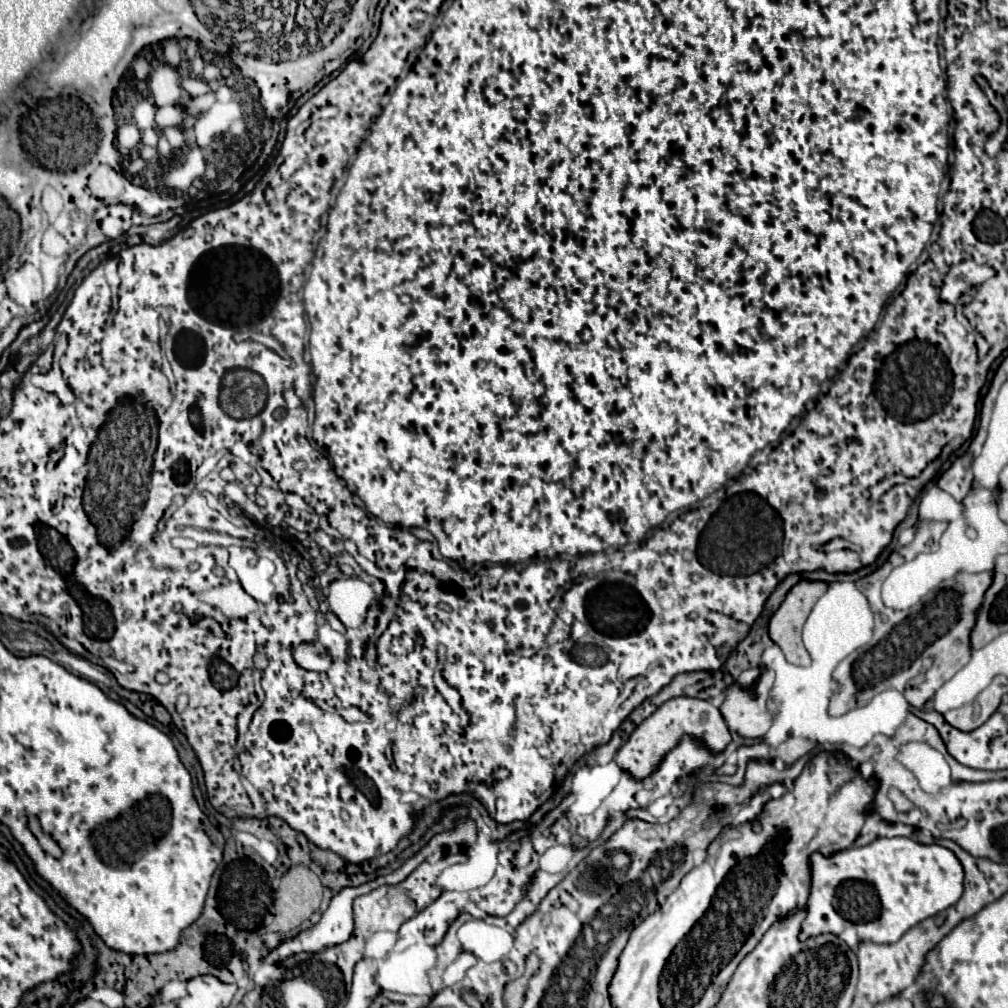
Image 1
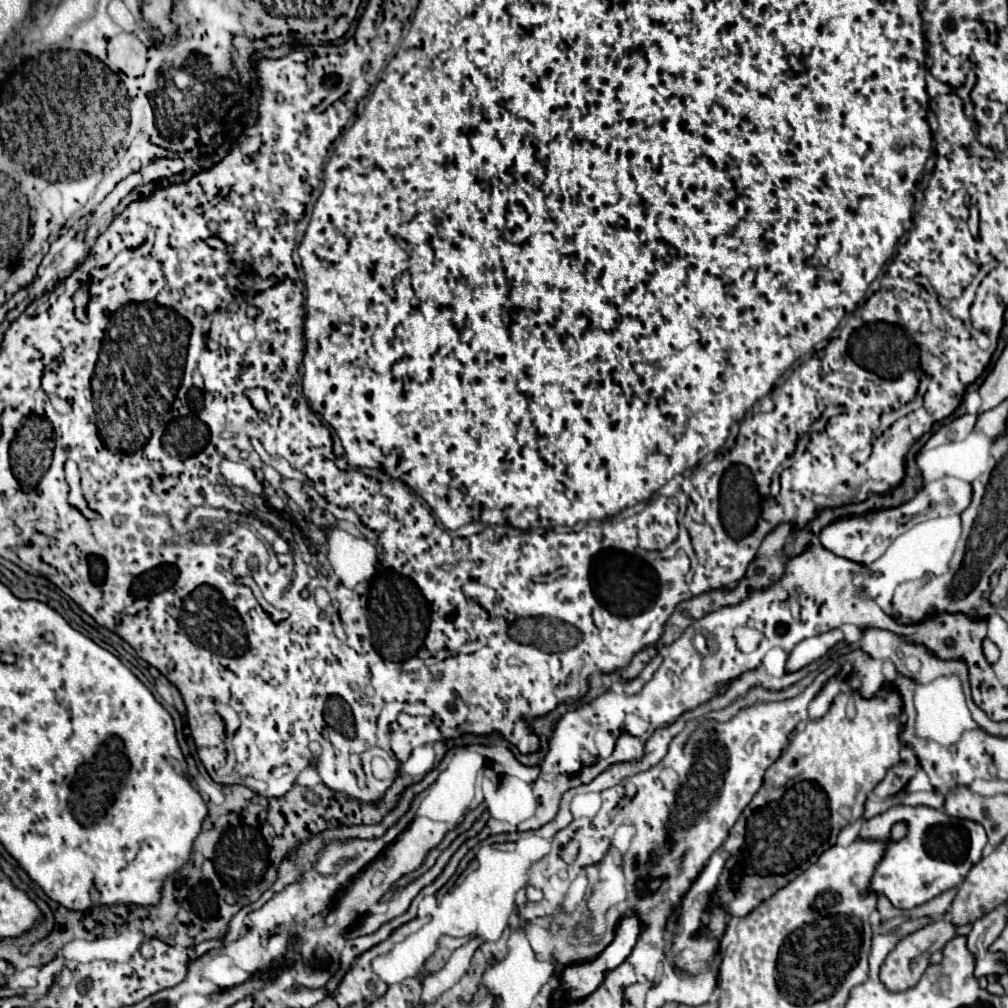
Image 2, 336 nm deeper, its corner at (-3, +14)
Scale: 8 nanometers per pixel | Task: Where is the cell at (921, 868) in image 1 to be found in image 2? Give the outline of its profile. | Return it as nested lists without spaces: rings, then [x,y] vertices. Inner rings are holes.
[[[893,806],[881,816],[863,822],[859,836],[889,840],[891,826],[899,820],[907,822],[909,832],[903,840],[887,844],[885,858],[879,862],[871,880],[871,890],[883,892],[897,908],[915,908],[939,896],[941,892],[959,886],[965,880],[969,868],[981,860],[981,852],[987,844],[985,828],[979,822],[967,818],[953,818],[945,814],[945,810],[935,810],[929,806]]]

